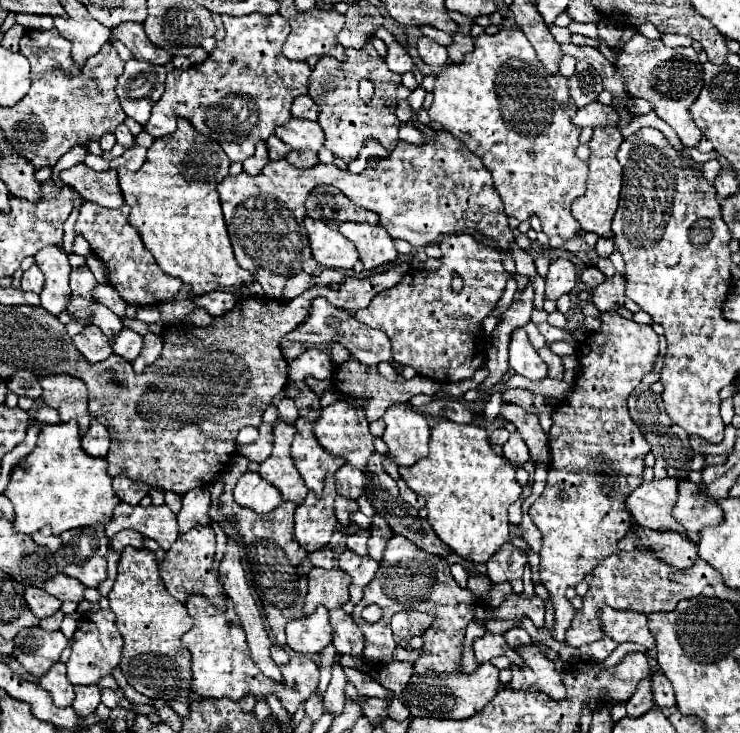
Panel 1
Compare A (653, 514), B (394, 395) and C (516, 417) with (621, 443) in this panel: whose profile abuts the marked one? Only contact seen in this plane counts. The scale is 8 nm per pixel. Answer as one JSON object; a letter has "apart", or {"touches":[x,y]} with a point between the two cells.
{"A":{"touches":[625,503]},"B":"apart","C":{"touches":[549,450]}}

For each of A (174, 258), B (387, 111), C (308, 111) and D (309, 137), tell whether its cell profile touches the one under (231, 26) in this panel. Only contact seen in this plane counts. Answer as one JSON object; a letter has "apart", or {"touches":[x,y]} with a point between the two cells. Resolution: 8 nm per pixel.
{"A":{"touches":[197,131]},"B":{"touches":[308,82]},"C":{"touches":[293,102]},"D":{"touches":[281,124]}}

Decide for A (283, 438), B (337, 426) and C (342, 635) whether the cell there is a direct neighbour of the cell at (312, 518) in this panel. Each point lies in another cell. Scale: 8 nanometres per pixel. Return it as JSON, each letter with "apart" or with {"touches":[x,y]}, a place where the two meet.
{"A":{"touches":[303,498]},"B":{"touches":[334,480]},"C":"apart"}

